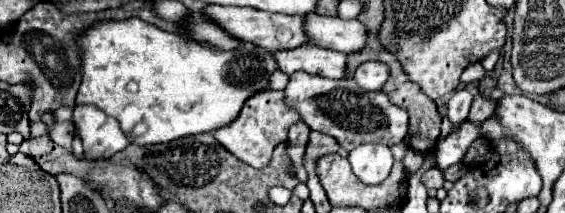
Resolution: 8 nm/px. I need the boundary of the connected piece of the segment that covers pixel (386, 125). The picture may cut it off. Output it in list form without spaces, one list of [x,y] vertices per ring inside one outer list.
[[[294,72],[284,92],[286,104],[300,112],[302,120],[310,126],[310,130],[332,136],[348,152],[368,142],[378,142],[386,146],[400,144],[408,134],[406,108],[392,104],[382,90],[362,90],[354,82],[354,78],[332,80],[324,76],[310,76],[306,72]]]

